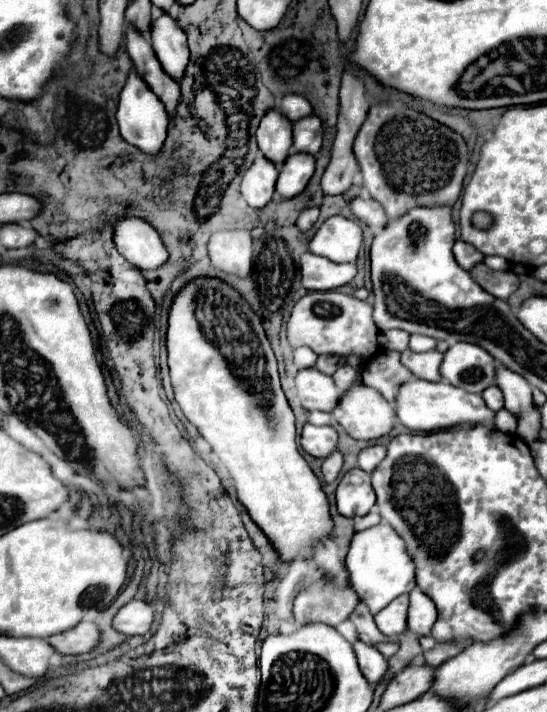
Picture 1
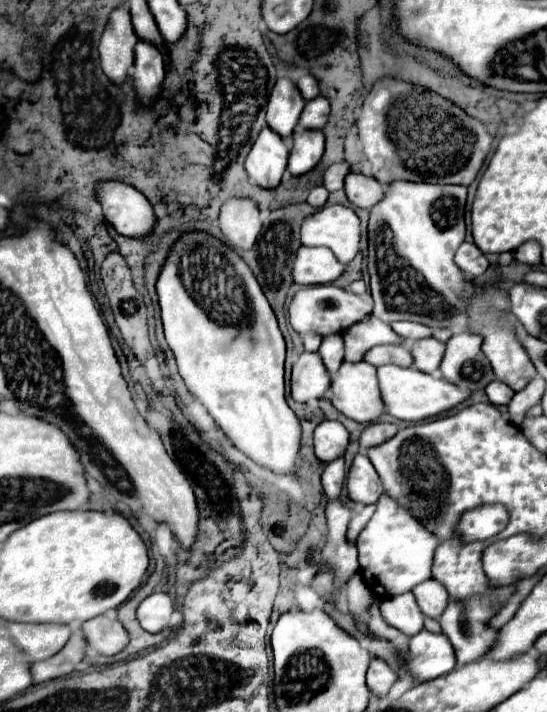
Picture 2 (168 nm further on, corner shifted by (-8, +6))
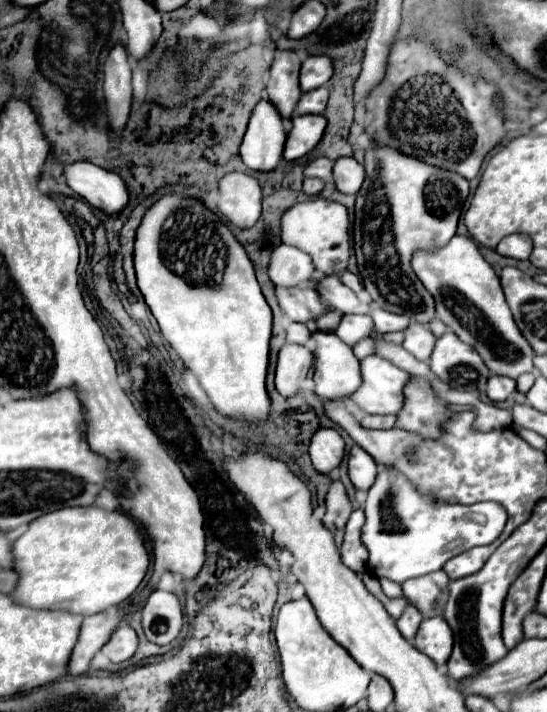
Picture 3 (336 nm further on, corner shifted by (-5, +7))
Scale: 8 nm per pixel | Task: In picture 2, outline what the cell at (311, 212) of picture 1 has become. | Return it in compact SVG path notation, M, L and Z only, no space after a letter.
M314 188L312 192L310 192L310 196L308 196L308 204L312 206L312 208L322 208L324 204L326 204L326 200L328 200L328 190L326 188Z

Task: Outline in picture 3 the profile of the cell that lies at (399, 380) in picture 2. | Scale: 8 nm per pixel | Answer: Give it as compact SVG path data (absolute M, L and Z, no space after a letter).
M369 355L361 359L361 389L351 393L347 401L365 413L395 415L403 407L403 387L409 373L401 371L387 359Z

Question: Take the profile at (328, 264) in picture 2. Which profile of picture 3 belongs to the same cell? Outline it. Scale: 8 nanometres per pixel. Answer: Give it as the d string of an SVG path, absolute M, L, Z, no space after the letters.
M277 245L269 259L269 279L273 285L293 287L305 279L311 279L315 267L311 257L297 247L291 245Z

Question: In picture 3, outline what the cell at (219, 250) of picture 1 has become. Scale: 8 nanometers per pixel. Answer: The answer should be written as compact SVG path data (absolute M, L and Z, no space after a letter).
M227 173L219 183L219 211L235 227L253 227L261 215L261 185L247 173Z

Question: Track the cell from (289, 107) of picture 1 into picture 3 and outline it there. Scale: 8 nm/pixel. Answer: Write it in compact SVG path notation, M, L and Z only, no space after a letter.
M309 55L301 65L301 91L307 93L311 89L323 87L329 83L333 75L333 63L325 55Z

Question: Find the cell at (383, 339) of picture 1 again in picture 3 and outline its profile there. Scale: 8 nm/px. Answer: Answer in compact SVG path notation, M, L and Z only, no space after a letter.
M343 315L339 327L335 329L335 335L347 345L355 345L359 339L369 337L371 327L373 327L371 315Z

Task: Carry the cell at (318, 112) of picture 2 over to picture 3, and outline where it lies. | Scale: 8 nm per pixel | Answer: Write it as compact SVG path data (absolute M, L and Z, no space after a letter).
M319 87L319 89L313 89L309 93L303 93L297 107L295 107L295 115L323 113L327 107L327 97L329 97L327 87Z

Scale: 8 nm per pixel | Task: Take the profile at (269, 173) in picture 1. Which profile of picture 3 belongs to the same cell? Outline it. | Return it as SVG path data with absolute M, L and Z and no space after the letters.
M261 99L251 113L243 143L241 157L243 163L253 171L271 171L279 165L287 131L283 117L271 105L271 101Z

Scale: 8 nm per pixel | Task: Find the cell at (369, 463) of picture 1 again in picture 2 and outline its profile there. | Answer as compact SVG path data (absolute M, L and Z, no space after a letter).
M372 424L372 426L368 426L368 428L362 432L362 436L360 436L360 452L366 454L368 448L384 444L384 442L390 440L396 432L398 432L398 426L394 426L394 424Z

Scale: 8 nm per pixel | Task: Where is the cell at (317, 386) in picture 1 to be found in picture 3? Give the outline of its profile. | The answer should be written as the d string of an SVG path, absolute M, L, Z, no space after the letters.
M283 345L277 355L275 389L283 397L293 397L299 383L307 377L313 363L313 353L305 345Z

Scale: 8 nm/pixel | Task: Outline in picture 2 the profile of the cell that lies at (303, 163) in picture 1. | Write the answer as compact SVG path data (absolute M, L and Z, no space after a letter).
M300 132L294 134L294 146L288 158L288 170L292 176L302 176L310 172L324 154L324 134L322 132Z

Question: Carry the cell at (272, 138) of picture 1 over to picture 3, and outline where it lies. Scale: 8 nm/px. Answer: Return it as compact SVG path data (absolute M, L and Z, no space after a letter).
M277 49L275 61L269 71L267 93L269 101L279 109L283 119L291 119L295 115L295 105L301 97L299 91L299 67L301 59L295 51Z

